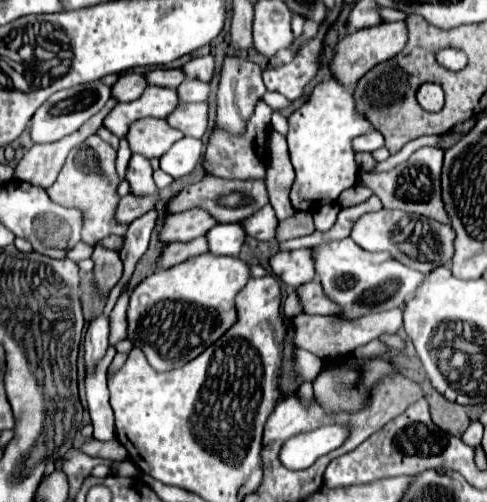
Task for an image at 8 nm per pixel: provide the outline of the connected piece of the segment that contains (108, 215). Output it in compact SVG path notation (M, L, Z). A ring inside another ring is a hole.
M90 136L86 138L80 146L72 148L60 174L58 180L46 190L48 196L68 208L80 208L84 214L84 230L82 230L82 240L86 244L96 244L102 238L110 236L110 234L118 234L118 236L126 236L128 226L118 222L114 212L118 208L118 184L120 184L120 176L116 172L116 150L104 142L100 136Z

